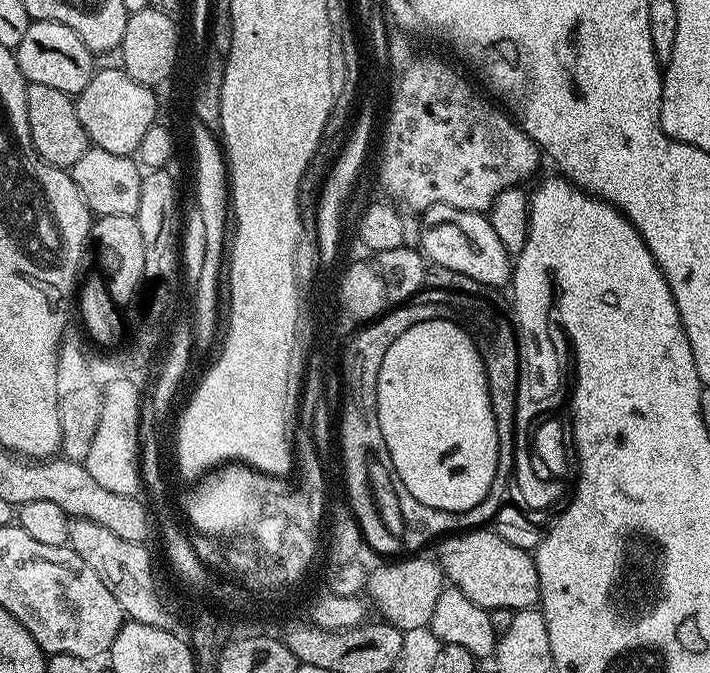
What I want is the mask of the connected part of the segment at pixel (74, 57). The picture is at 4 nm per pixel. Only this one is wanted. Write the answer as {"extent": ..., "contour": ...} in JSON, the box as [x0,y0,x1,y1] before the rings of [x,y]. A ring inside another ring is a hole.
{"extent":[14,20,94,98],"contour":[[[33,20],[14,51],[18,66],[29,84],[54,86],[54,90],[62,90],[73,98],[86,90],[86,82],[90,82],[94,71],[94,53],[82,38],[78,38],[78,34],[74,34],[74,30],[70,30],[70,26],[62,26],[62,22]]]}

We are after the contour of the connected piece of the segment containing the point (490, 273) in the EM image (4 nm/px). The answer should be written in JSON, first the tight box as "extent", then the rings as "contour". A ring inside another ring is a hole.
{"extent":[419,204,514,289],"contour":[[[435,204],[419,217],[421,240],[419,247],[432,264],[466,274],[486,288],[503,289],[514,276],[514,260],[506,246],[494,234],[494,226],[482,212],[458,210],[454,206]]]}

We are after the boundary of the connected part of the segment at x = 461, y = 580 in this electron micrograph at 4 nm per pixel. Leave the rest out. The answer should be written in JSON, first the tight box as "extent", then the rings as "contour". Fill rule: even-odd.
{"extent":[438,530,540,609],"contour":[[[494,530],[488,532],[464,532],[461,536],[452,536],[440,548],[438,563],[444,570],[447,583],[453,588],[462,590],[470,602],[478,602],[478,606],[486,609],[511,608],[535,608],[540,602],[540,583],[538,582],[538,570],[533,553],[522,550],[518,546],[510,546],[510,542],[502,542]]]}

